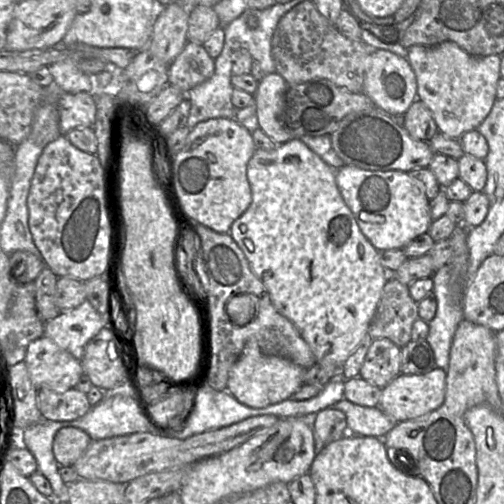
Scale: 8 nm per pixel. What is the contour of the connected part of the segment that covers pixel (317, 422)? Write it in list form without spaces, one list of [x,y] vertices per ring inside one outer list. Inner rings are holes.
[[[334,407],[319,411],[311,417],[317,453],[319,449],[339,440],[346,435],[347,420],[345,414]]]

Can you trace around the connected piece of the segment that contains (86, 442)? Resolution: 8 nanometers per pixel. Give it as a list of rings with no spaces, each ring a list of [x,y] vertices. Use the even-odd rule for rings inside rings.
[[[61,428],[53,441],[54,457],[60,466],[71,467],[85,453],[91,442],[90,436],[79,428]]]

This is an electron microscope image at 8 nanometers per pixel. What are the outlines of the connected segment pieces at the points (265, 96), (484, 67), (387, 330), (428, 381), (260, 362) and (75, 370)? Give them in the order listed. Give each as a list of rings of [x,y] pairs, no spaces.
[[[278,73],[264,76],[254,94],[259,128],[277,145],[294,139],[284,122],[285,96],[288,83]]]
[[[444,41],[433,46],[413,45],[408,50],[408,61],[417,81],[417,98],[431,111],[439,133],[451,139],[461,136],[484,121],[496,100],[496,88],[500,74],[501,56],[497,54],[474,57],[451,41]]]
[[[390,276],[368,334],[373,339],[389,339],[402,348],[412,341],[412,326],[418,318],[418,304],[411,297],[409,286]]]
[[[437,367],[426,374],[400,373],[382,388],[379,408],[397,423],[422,418],[443,404],[446,394],[446,376],[446,371]]]
[[[250,338],[229,372],[227,391],[250,408],[265,408],[291,399],[305,383],[307,370],[287,358],[264,354],[256,339]]]
[[[42,336],[29,344],[24,362],[30,379],[38,390],[49,388],[58,393],[66,392],[75,388],[84,374],[81,362],[46,336]]]

